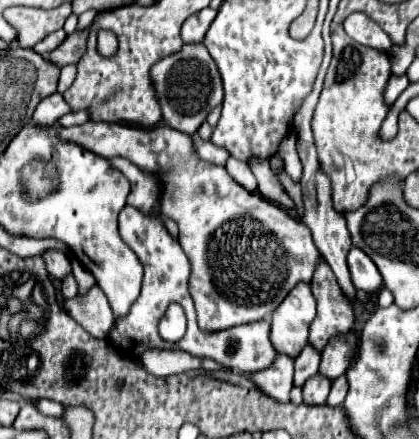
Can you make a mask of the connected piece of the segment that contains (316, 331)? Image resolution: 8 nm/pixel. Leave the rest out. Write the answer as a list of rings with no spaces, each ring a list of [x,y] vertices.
[[[325,258],[317,262],[311,288],[319,308],[317,308],[317,318],[313,320],[309,330],[309,342],[317,352],[321,352],[331,336],[347,334],[353,330],[355,310],[341,292],[335,274]]]

